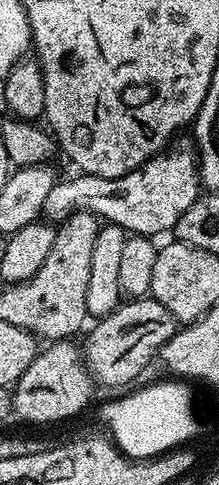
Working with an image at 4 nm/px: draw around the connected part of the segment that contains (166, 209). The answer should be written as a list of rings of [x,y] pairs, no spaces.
[[[182,137],[171,141],[167,148],[130,174],[102,178],[101,175],[79,173],[70,180],[58,180],[43,203],[41,217],[47,223],[61,224],[74,212],[89,212],[133,235],[154,238],[173,231],[178,218],[193,205],[202,190],[195,141]]]

